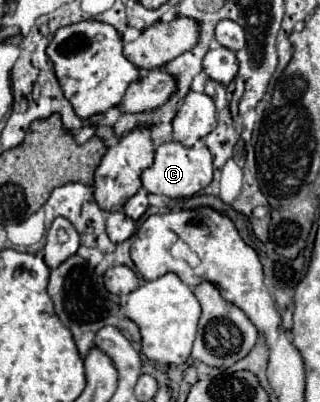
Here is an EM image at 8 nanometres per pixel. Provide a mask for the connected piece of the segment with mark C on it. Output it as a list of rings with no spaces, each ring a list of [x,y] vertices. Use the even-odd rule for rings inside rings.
[[[165,142],[155,150],[155,162],[141,174],[143,188],[151,194],[161,194],[167,198],[189,198],[203,188],[209,186],[213,180],[213,158],[207,146],[193,146],[185,148],[179,142]]]

